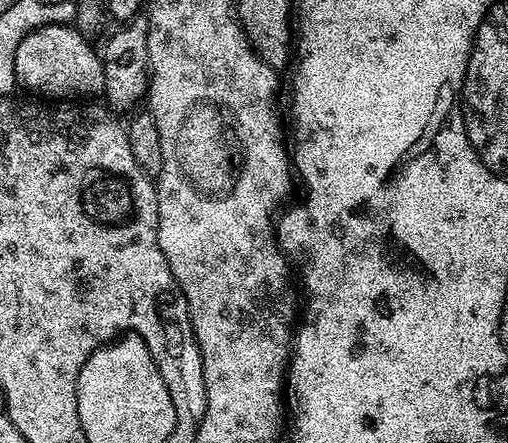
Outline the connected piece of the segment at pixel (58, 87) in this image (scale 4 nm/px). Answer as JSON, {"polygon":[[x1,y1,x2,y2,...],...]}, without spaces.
{"polygon":[[69,24,44,25,29,33,16,51,17,86,36,94,33,96,52,97,54,101,72,101,74,97,84,99,92,93,99,94,105,81,103,58,81,35,84,36]]}

